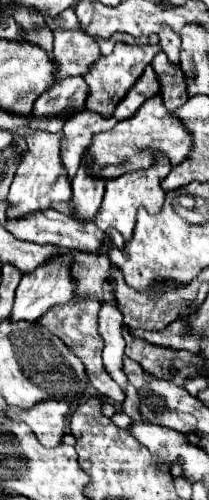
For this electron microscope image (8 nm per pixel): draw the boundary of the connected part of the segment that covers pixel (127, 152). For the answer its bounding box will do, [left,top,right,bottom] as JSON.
[82,96,190,180]

